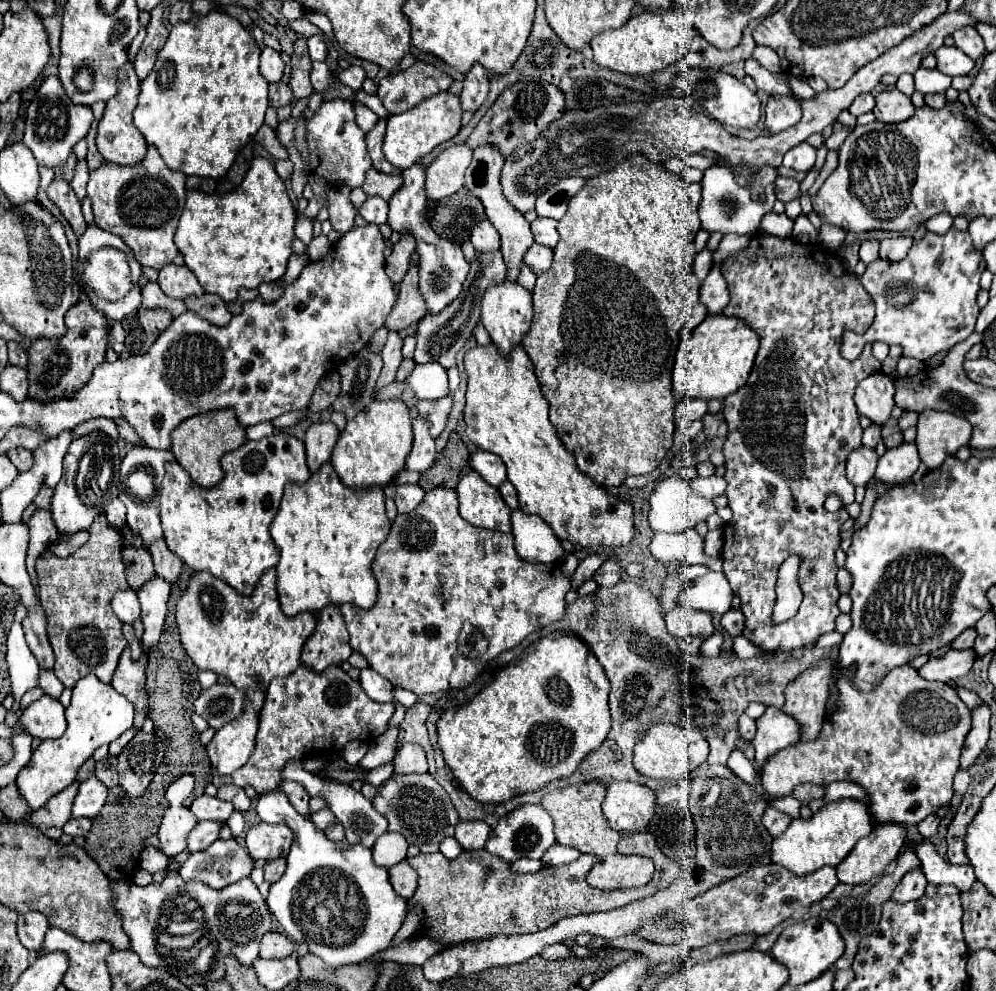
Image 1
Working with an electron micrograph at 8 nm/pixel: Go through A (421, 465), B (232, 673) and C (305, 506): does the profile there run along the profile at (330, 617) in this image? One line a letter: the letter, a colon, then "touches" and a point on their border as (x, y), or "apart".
A: apart
B: touches (307, 638)
C: touches (327, 604)

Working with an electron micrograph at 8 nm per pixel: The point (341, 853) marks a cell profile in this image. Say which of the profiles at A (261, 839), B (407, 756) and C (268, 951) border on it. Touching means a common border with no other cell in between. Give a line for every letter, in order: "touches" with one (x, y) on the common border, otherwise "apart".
A: touches (288, 827)
B: apart
C: touches (289, 938)

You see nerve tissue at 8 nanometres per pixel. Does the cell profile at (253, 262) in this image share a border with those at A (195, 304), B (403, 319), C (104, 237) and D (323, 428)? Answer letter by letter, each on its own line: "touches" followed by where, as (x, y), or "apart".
A: touches (216, 295)
B: apart
C: apart
D: apart

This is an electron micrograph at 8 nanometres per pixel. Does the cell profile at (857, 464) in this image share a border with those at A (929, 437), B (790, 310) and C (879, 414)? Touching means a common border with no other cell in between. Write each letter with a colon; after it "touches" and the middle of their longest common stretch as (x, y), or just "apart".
A: apart
B: touches (845, 465)
C: apart

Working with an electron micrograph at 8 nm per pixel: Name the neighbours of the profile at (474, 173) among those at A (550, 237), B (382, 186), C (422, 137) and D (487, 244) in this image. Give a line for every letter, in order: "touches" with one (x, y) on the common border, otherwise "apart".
A: touches (532, 233)
B: apart
C: apart
D: touches (495, 230)

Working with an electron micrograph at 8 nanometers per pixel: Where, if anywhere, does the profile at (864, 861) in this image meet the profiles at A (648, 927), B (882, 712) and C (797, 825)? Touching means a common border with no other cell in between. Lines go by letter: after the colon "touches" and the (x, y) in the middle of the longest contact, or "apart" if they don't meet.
A: touches (836, 874)
B: touches (891, 822)
C: touches (855, 845)

